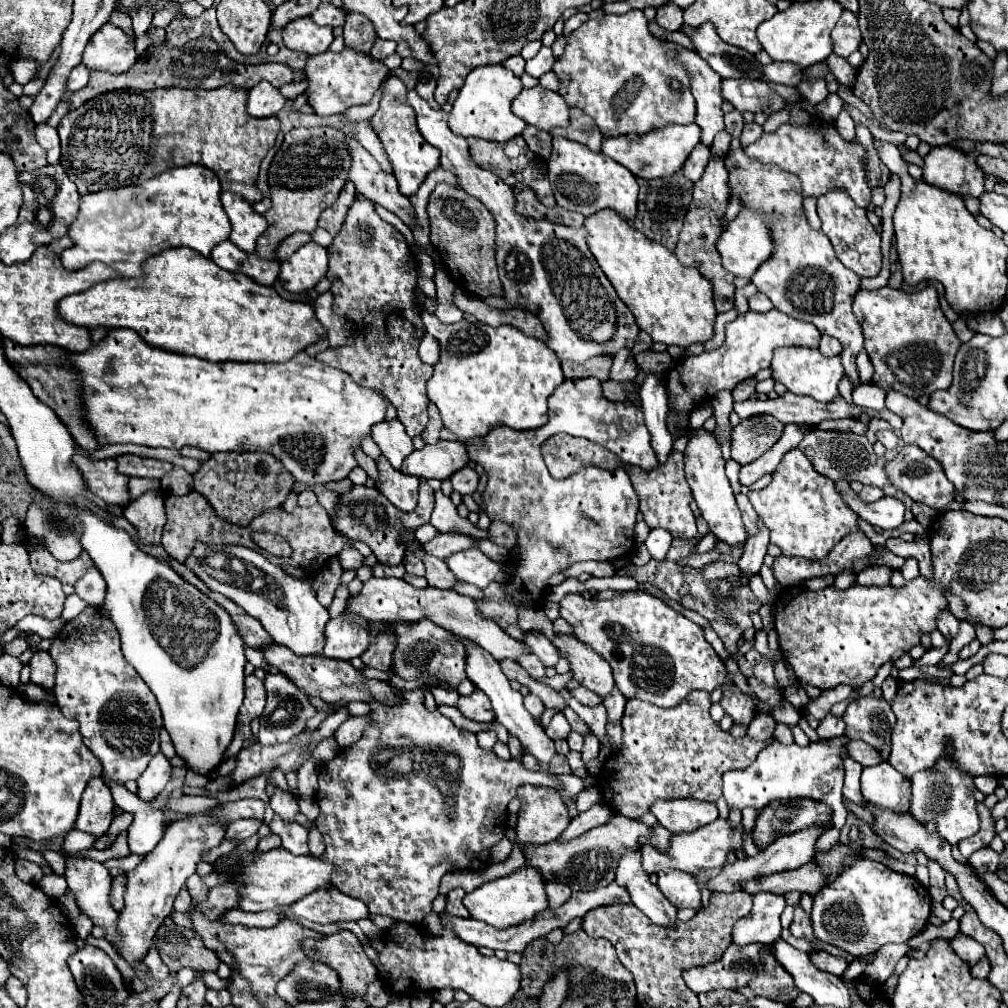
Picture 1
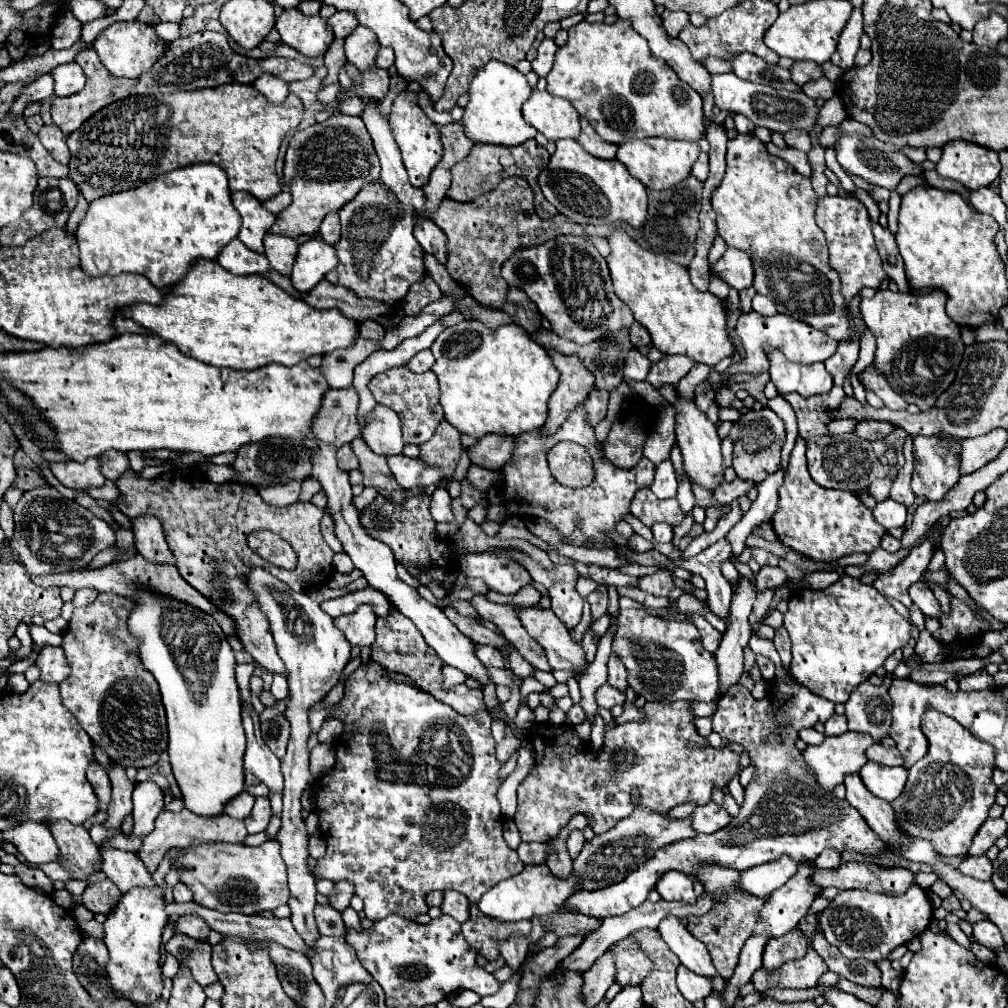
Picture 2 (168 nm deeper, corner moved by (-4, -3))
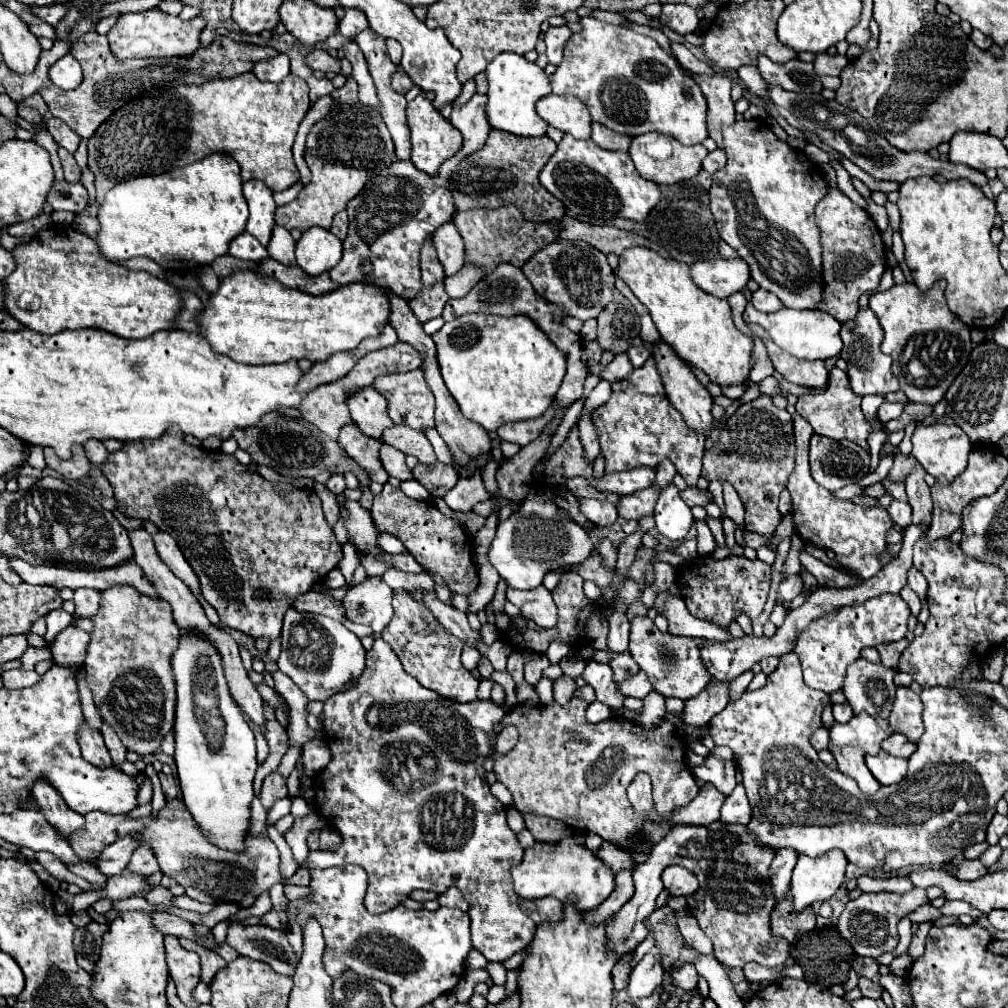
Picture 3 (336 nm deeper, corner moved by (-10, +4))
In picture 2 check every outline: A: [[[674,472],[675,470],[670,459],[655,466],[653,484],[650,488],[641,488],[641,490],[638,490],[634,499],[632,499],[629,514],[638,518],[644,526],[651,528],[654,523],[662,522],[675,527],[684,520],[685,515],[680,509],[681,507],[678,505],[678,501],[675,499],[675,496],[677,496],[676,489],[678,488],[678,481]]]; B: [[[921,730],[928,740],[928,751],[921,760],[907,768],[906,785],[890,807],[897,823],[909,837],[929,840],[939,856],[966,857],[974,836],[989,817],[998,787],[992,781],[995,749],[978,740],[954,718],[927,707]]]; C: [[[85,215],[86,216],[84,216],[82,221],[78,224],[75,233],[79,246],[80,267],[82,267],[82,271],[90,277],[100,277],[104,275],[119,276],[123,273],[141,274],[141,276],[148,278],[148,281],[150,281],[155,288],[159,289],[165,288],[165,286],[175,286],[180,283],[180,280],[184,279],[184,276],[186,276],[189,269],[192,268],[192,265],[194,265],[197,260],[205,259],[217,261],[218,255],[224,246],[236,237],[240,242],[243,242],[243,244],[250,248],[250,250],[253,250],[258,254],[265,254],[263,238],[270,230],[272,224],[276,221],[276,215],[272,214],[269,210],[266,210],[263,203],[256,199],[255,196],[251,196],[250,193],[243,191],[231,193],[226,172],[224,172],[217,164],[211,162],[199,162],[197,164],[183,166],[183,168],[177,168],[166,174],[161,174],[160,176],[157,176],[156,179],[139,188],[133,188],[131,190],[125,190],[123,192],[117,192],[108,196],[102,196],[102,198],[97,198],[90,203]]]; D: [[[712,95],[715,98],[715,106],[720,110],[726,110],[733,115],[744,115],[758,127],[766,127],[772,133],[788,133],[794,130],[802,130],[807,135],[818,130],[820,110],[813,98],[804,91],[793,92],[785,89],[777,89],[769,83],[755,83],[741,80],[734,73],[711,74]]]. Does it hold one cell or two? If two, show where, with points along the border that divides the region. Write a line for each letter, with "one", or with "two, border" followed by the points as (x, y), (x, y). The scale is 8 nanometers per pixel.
A: two, border (650, 488), (660, 499), (674, 498)
B: one
C: two, border (231, 193), (231, 203), (241, 218), (237, 237)
D: one

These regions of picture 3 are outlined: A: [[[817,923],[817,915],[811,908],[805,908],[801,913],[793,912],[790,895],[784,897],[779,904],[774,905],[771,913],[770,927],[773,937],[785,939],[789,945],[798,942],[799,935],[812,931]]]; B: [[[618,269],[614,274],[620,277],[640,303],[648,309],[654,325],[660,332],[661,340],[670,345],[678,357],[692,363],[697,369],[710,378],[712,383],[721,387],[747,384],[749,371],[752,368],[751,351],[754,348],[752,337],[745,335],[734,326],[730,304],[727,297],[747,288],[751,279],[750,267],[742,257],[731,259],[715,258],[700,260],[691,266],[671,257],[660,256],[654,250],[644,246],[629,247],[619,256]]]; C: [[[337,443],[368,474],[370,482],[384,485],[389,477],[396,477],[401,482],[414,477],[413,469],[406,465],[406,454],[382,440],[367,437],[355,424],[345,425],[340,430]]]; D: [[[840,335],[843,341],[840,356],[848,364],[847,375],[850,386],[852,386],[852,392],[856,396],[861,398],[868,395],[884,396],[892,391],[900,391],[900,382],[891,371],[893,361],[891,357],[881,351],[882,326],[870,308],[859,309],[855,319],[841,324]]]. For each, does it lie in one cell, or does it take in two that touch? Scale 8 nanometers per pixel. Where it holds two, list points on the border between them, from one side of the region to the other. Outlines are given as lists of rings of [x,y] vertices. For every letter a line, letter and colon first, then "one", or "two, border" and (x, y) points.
A: one
B: two, border (691, 266), (689, 274), (698, 286), (716, 296), (725, 298)
C: two, border (383, 443), (379, 449), (379, 459), (383, 468), (391, 476)
D: one

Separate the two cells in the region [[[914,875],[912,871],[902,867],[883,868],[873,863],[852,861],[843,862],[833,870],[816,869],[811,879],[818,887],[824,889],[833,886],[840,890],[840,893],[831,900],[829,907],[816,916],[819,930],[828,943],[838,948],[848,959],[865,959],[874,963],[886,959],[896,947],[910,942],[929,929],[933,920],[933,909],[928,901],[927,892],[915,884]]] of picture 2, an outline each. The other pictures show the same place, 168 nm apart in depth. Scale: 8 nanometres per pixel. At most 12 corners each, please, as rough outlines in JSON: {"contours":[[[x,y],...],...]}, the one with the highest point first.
{"contours":[[[843,862],[816,869],[818,887],[901,896],[915,883],[905,868]],[[914,883],[901,896],[840,891],[818,916],[846,958],[880,962],[929,929]]]}

